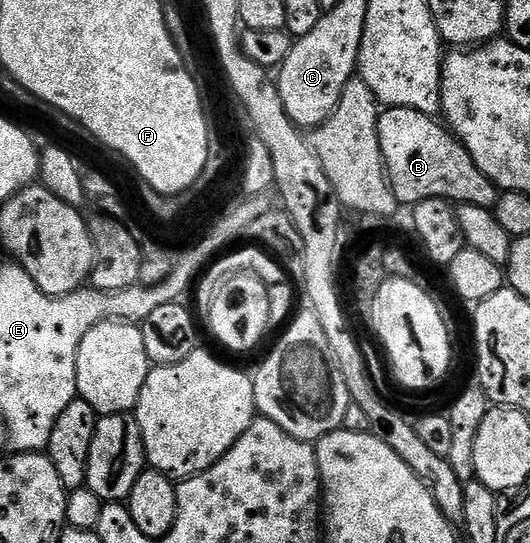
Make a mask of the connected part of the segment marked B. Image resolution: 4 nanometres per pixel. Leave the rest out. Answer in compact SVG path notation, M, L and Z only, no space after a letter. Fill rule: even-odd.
M390 107L380 112L378 121L378 141L384 158L384 169L388 185L396 195L397 204L415 205L427 199L447 199L456 205L469 203L475 207L495 208L498 188L474 165L470 153L455 138L443 122L431 115L423 115L409 107Z

